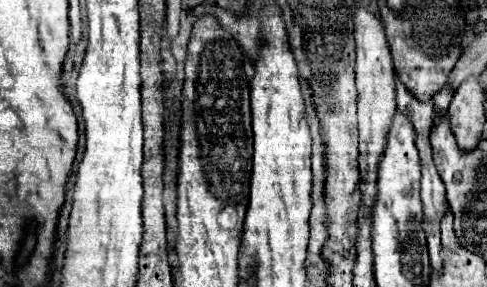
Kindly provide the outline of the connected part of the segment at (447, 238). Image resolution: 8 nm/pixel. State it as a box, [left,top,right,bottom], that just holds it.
[441,211,459,251]

